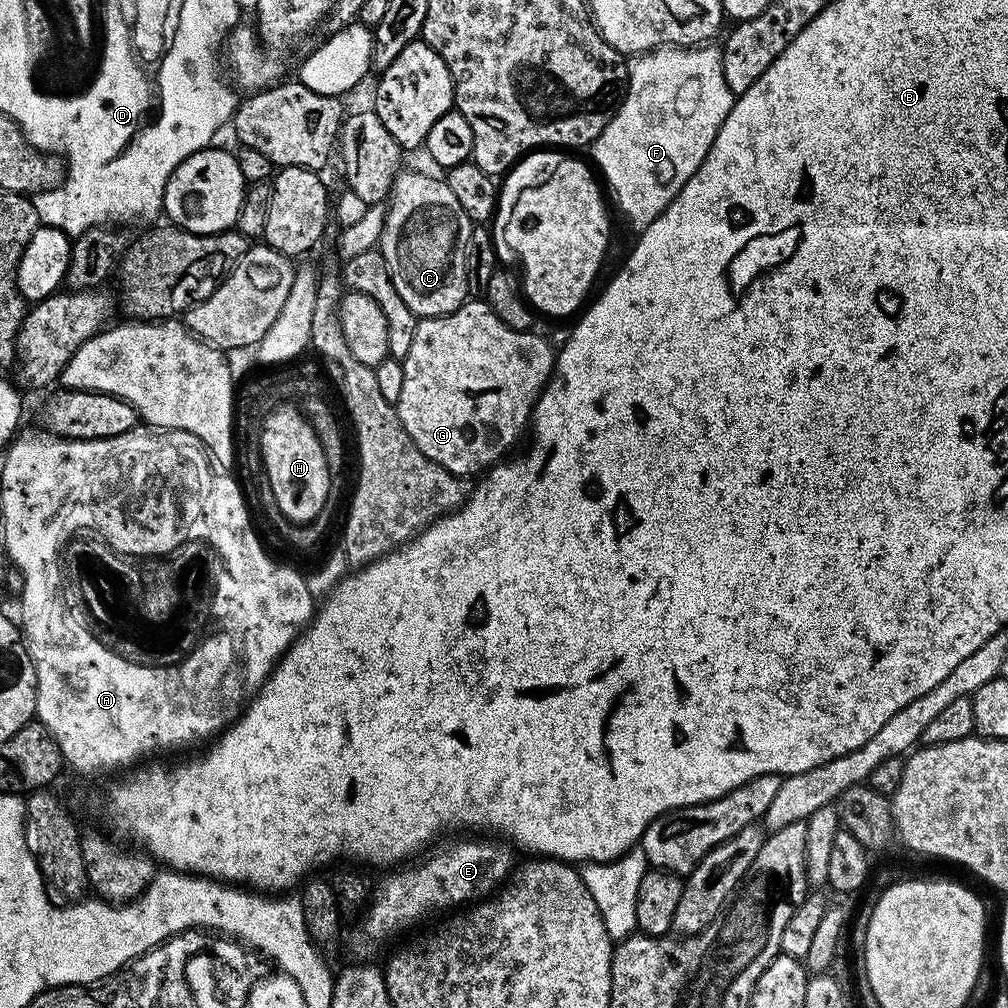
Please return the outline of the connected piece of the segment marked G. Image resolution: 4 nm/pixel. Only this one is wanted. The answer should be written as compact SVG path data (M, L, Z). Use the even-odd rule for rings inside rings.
M469 299L450 314L421 319L410 354L402 363L402 394L394 407L406 434L430 462L438 462L455 476L469 478L493 467L520 431L529 427L536 399L554 375L554 348L536 330L519 332L506 326L483 299Z

